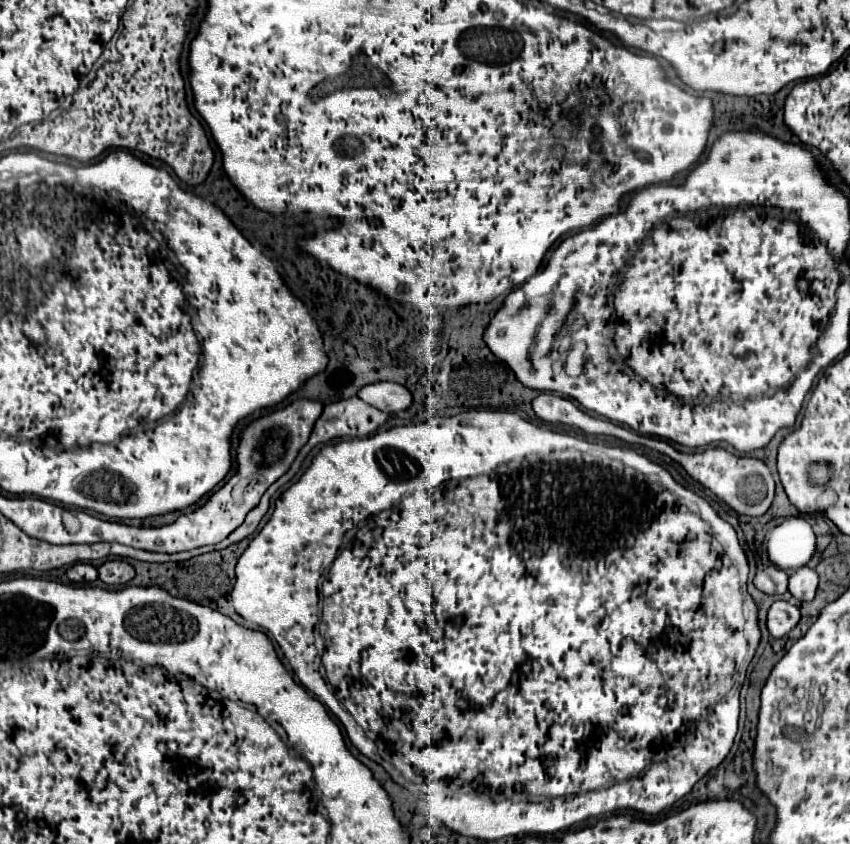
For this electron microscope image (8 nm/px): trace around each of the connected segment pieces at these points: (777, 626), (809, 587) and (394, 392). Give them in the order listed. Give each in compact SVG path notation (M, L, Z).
M776 601L768 609L768 631L772 637L784 637L800 621L800 611L794 603Z
M802 567L790 577L788 591L796 601L812 601L816 587L818 587L818 573L810 567Z
M372 383L358 391L358 397L368 405L384 411L384 413L398 413L410 407L412 395L406 387L398 383Z

